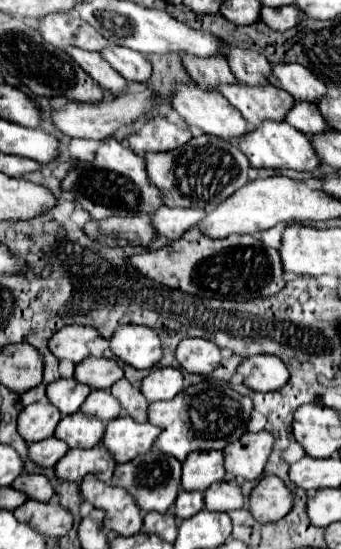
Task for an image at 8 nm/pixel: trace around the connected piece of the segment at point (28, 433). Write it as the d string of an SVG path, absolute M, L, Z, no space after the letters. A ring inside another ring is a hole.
M37 401L21 411L17 429L27 443L37 443L55 433L59 419L61 413L59 409L55 409L55 405L51 405L49 401Z

